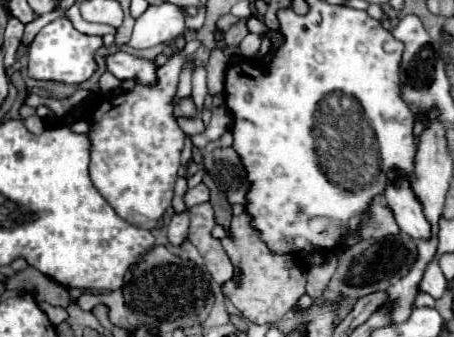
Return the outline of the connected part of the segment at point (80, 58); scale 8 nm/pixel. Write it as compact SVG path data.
M56 19L46 25L30 45L28 57L28 71L34 79L50 79L50 81L64 81L64 83L82 83L94 71L94 53L102 45L102 37L88 37L78 33L68 19Z

